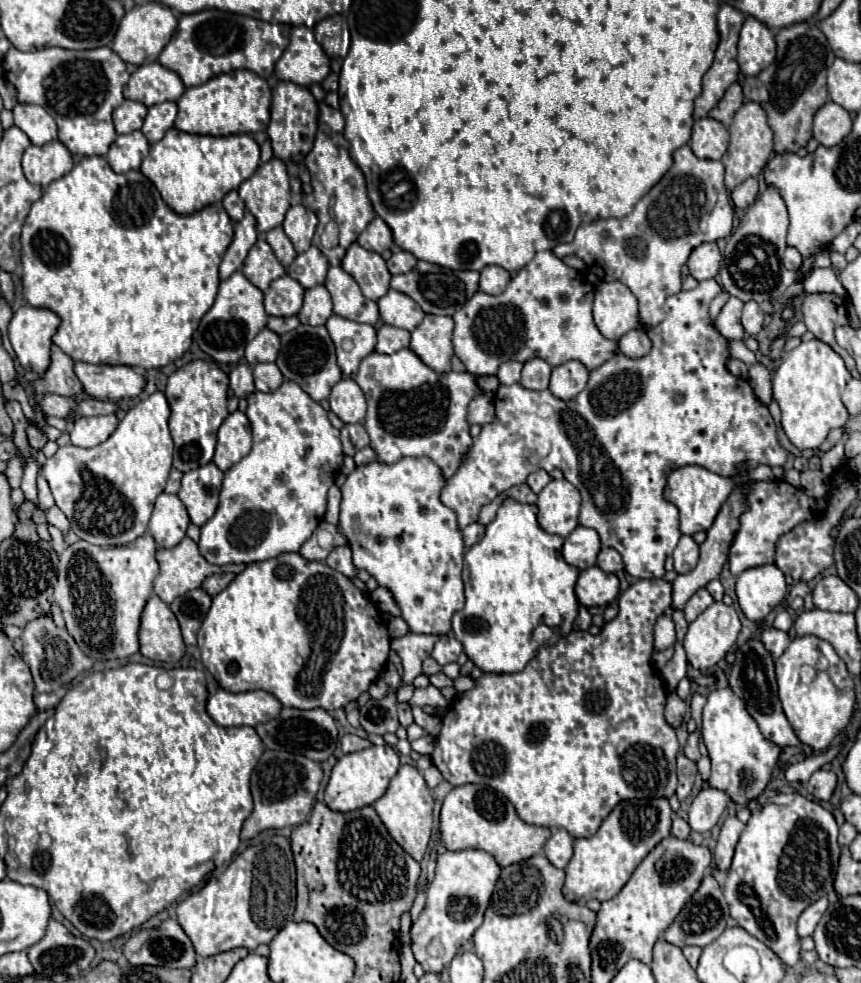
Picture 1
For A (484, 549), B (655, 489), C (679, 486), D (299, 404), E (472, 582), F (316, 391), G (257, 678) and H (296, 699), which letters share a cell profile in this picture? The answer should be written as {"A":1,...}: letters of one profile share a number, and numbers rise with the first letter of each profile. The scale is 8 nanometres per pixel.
{"A":1,"B":2,"C":3,"D":4,"E":1,"F":5,"G":6,"H":6}

